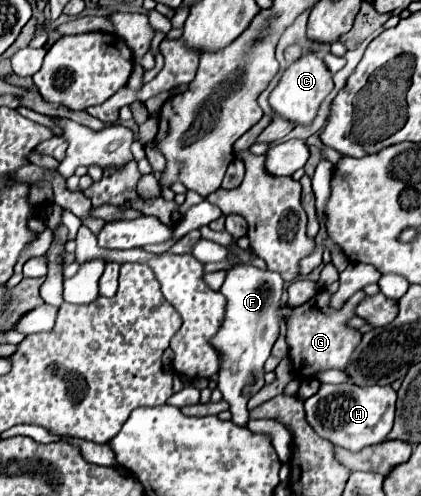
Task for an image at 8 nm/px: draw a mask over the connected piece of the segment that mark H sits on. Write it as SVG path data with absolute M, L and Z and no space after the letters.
M322 385L316 395L304 401L304 407L310 427L320 437L332 441L342 449L360 451L368 445L378 445L386 439L386 433L390 433L394 423L394 403L396 391L390 385Z

